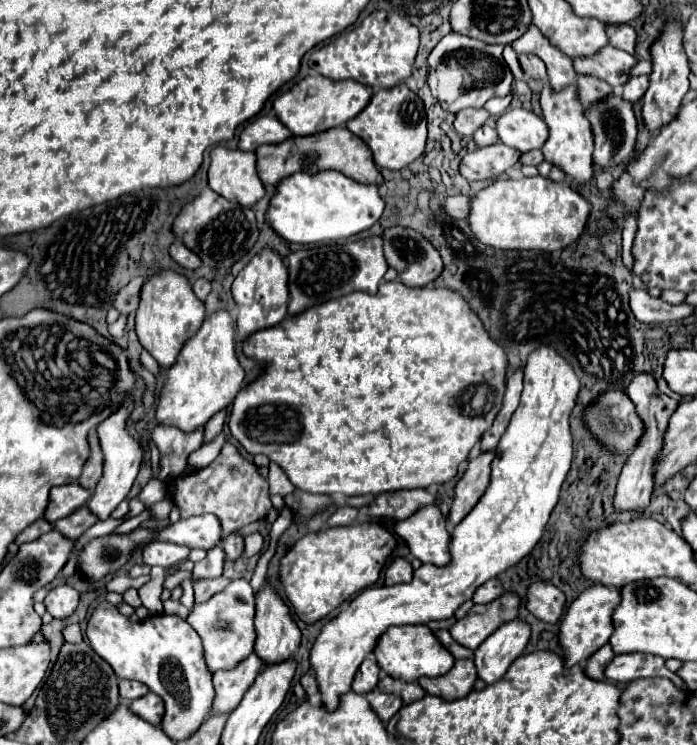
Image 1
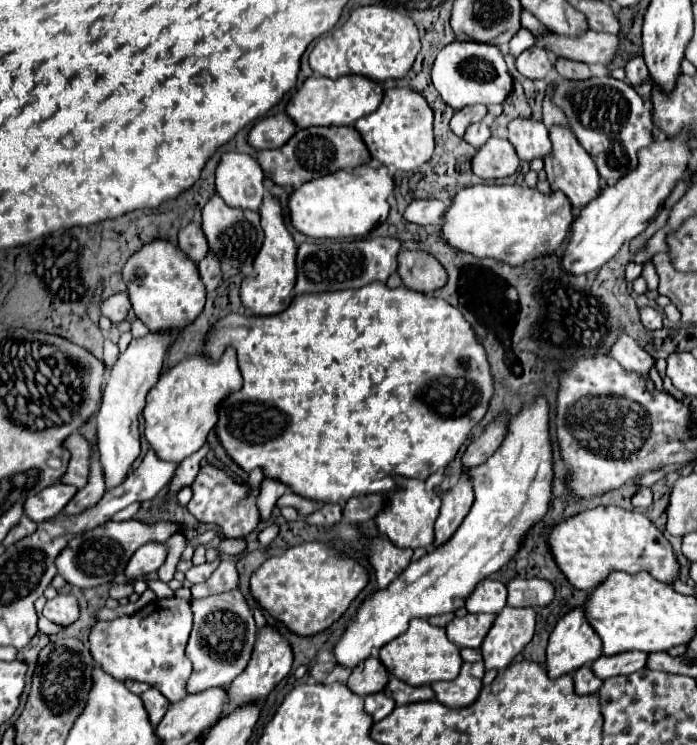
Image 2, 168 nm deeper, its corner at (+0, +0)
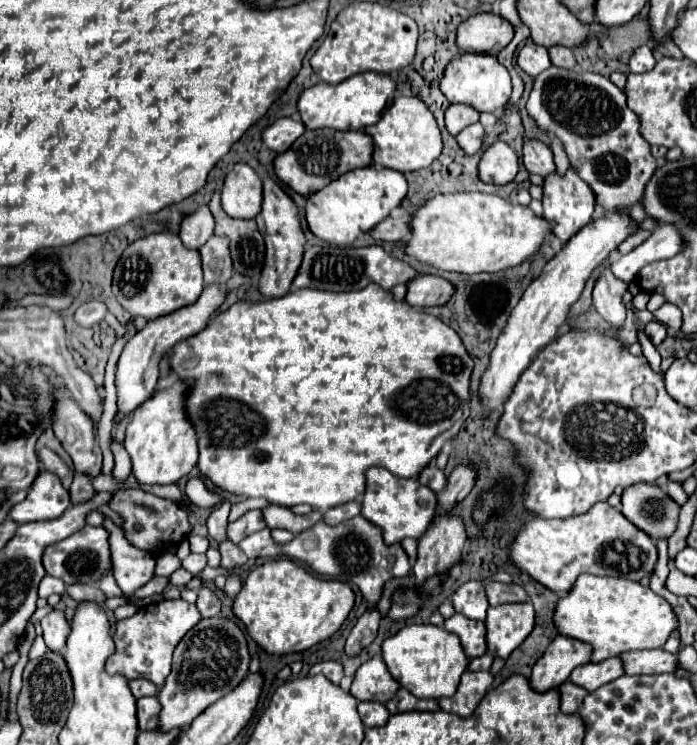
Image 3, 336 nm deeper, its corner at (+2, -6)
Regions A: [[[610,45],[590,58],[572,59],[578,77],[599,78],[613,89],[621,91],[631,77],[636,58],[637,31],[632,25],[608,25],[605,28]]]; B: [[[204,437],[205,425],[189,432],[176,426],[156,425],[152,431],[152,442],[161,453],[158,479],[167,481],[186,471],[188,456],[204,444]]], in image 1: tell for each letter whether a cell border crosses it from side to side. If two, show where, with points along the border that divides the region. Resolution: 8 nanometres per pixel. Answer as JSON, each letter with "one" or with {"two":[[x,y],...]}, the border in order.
{"A":{"two":[[609,45],[618,47],[635,56]]},"B":"one"}

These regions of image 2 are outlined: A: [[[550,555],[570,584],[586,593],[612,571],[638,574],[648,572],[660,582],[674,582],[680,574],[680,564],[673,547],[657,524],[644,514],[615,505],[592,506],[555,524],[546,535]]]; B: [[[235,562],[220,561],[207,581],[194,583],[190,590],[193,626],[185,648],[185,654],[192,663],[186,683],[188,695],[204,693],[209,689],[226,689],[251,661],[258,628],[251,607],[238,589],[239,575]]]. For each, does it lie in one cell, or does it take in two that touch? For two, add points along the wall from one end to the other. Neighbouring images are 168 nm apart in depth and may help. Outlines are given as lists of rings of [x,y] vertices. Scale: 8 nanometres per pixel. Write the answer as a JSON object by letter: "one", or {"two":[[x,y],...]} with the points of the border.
{"A":"one","B":{"two":[[237,589],[214,594],[192,599]]}}

